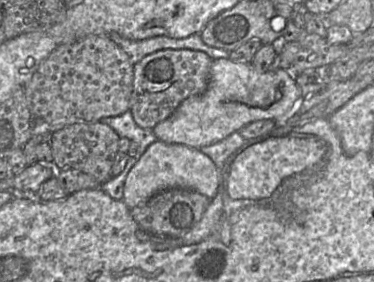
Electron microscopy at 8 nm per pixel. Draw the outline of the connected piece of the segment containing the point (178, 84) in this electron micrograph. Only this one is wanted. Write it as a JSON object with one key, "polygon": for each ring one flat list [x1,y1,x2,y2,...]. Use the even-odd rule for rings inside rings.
{"polygon":[[164,49,147,55,134,65,130,111,138,126,153,129,167,119,185,99,204,93,213,60,204,52,191,49]]}

